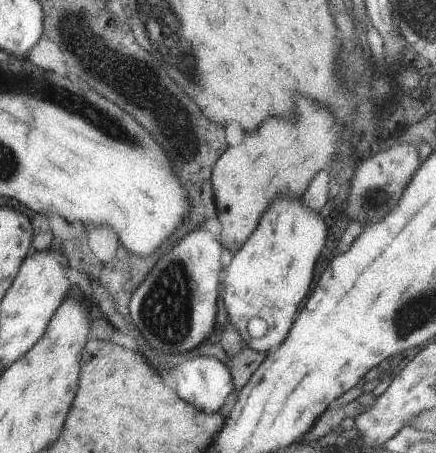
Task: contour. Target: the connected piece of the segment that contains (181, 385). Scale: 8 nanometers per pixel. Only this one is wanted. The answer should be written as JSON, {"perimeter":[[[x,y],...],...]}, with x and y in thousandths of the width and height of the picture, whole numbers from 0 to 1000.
{"perimeter":[[[493,790],[433,792],[390,815],[388,828],[404,843],[404,872],[472,914],[502,909],[521,872],[537,861],[518,799]]]}

